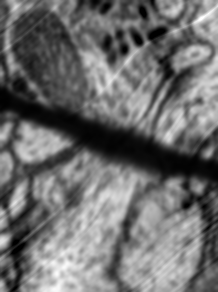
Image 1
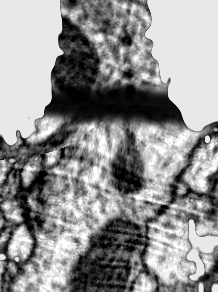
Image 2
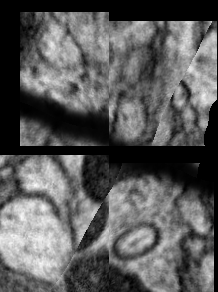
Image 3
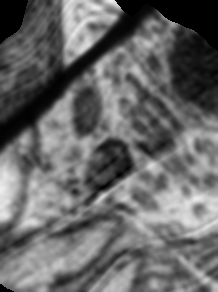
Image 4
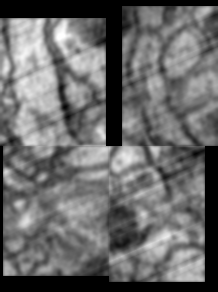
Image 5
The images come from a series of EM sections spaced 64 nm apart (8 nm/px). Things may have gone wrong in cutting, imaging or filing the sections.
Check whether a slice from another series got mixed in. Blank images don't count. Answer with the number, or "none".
4

